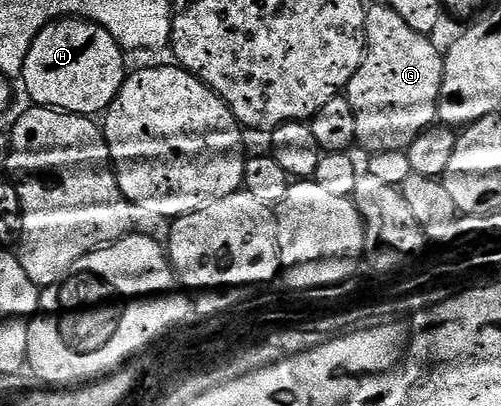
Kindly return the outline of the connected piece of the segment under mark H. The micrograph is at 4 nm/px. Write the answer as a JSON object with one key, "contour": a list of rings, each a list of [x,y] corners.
{"contour":[[[52,21],[33,39],[24,60],[22,82],[32,100],[29,102],[36,107],[59,109],[62,113],[103,114],[125,79],[124,57],[125,50],[108,31],[93,21]]]}

